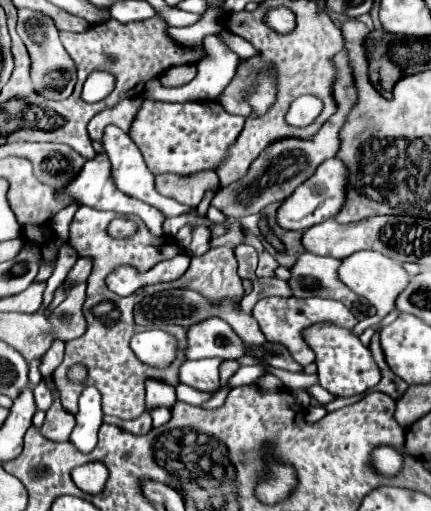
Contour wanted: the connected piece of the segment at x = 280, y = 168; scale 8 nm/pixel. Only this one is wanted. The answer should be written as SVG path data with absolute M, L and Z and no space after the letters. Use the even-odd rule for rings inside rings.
M342 50L338 56L332 58L332 64L336 68L336 82L334 82L334 100L336 100L336 112L324 122L324 126L316 132L314 138L302 140L302 138L282 138L270 144L248 168L248 172L232 182L228 188L220 188L214 196L214 206L218 206L224 214L256 214L256 210L262 210L264 206L272 202L282 202L286 196L292 194L292 188L298 186L298 182L304 182L310 178L316 170L316 166L332 158L340 146L338 132L344 124L344 118L350 110L350 106L356 102L356 88L352 82L352 70L346 58L346 52Z

